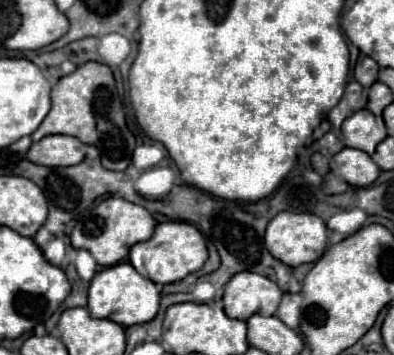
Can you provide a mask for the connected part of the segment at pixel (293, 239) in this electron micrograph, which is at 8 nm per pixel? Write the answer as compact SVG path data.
M281 211L273 221L269 221L267 231L265 231L265 247L267 251L283 261L285 265L297 267L303 263L315 263L327 247L327 227L323 219L319 219L313 213L291 213L291 211Z

